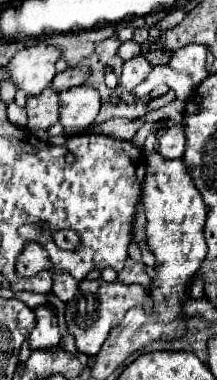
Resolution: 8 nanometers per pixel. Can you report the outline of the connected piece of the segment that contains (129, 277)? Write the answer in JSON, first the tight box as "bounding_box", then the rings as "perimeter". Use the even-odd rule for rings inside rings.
{"bounding_box":[117,259,151,291],"perimeter":[[[129,259],[125,263],[125,269],[117,273],[117,281],[123,285],[133,285],[133,283],[141,285],[145,291],[149,291],[149,287],[151,287],[151,279],[145,273],[145,265],[137,263],[133,259]]]}

